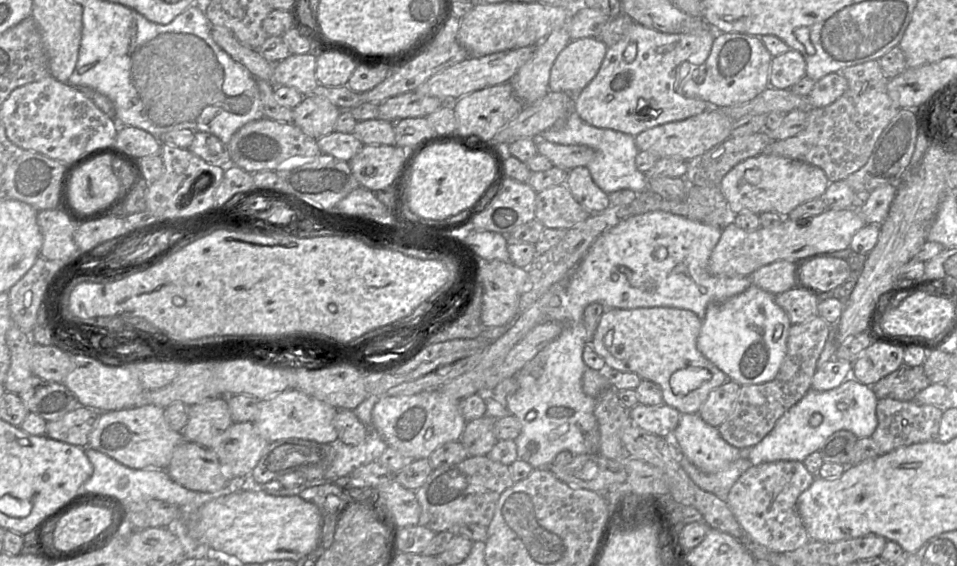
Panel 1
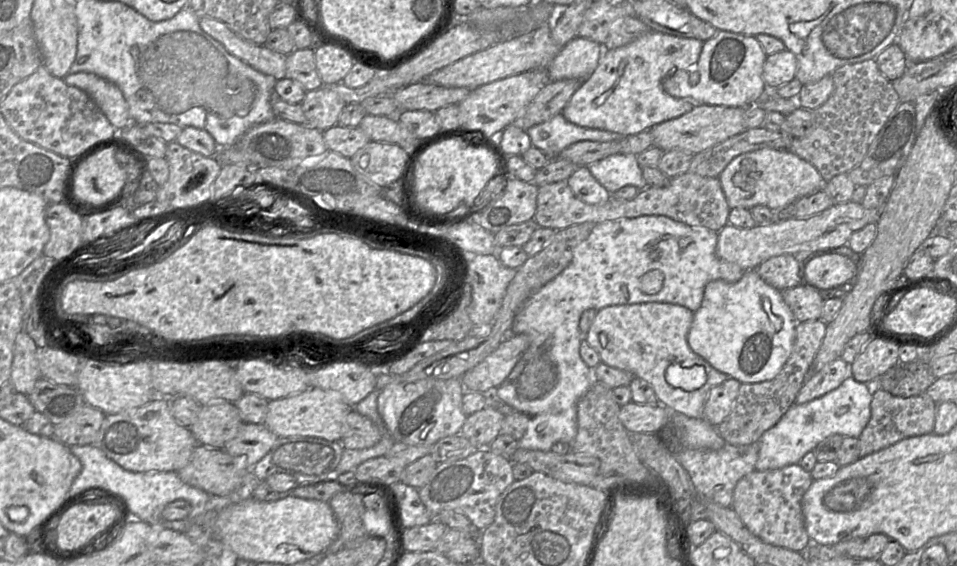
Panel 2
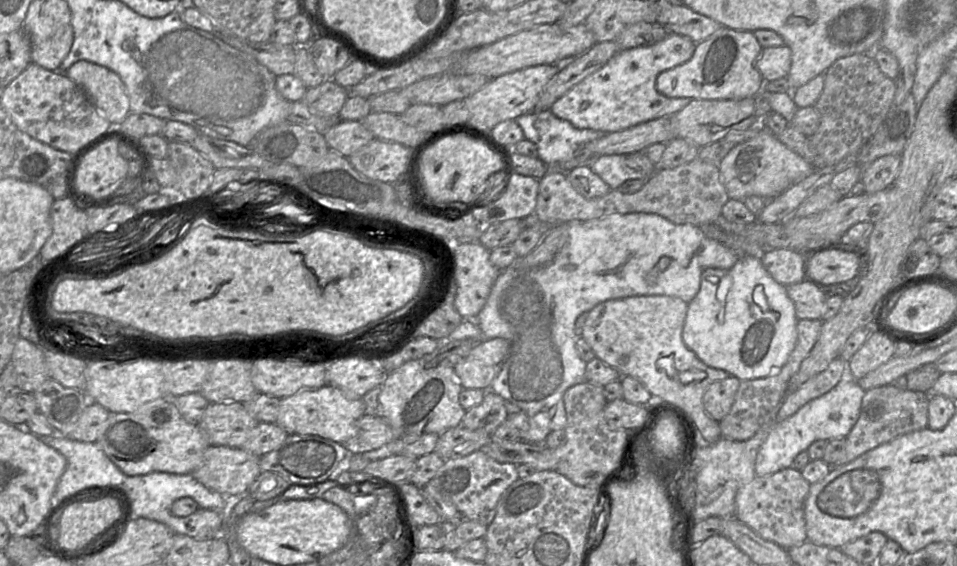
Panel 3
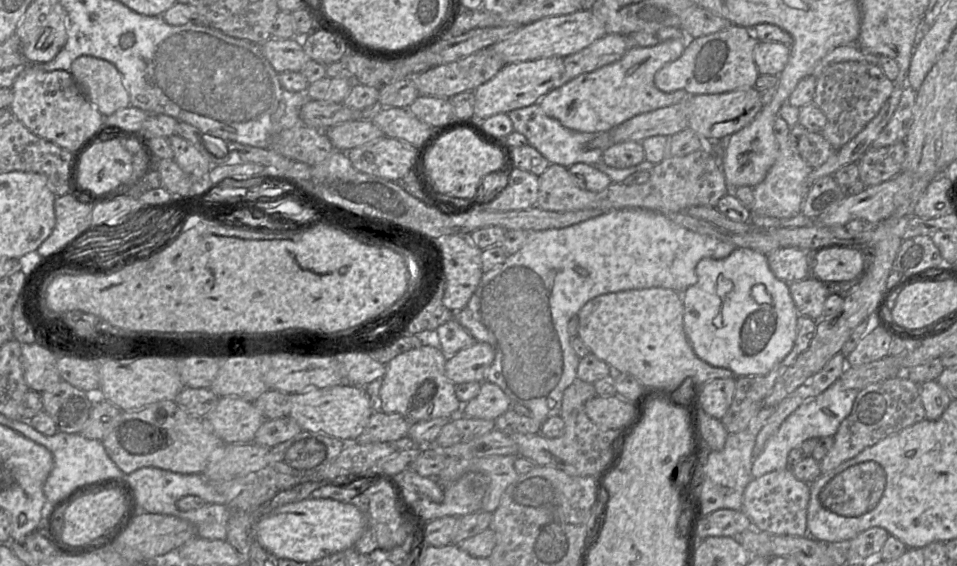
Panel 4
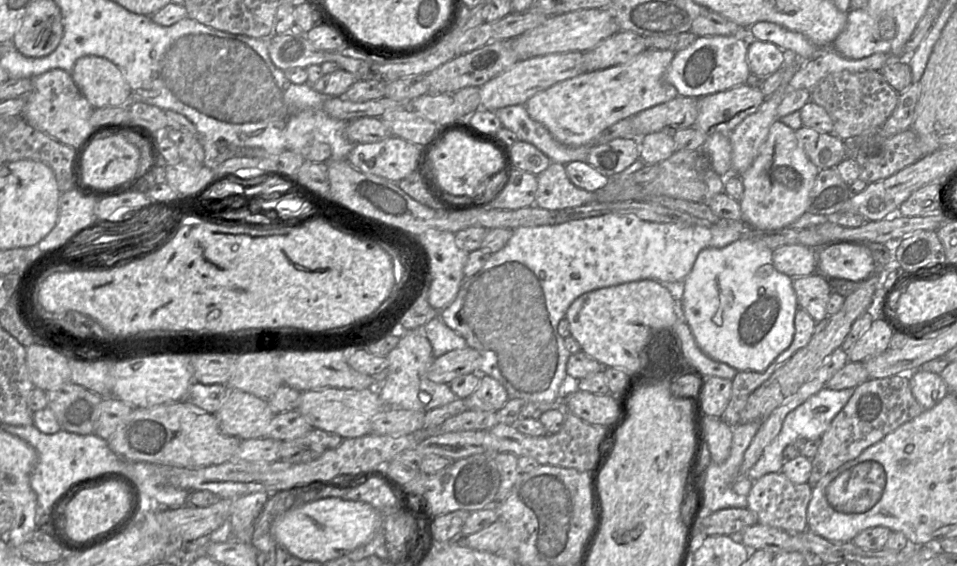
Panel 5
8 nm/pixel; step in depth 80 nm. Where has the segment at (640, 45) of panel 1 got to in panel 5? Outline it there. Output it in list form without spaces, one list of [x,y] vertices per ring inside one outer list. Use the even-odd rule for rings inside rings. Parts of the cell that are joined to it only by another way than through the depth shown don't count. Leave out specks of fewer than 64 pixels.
[[[646,49],[627,62],[584,72],[538,92],[525,103],[526,110],[563,145],[592,145],[600,133],[620,120],[679,95],[666,81],[666,72],[674,56],[675,52],[671,50]]]

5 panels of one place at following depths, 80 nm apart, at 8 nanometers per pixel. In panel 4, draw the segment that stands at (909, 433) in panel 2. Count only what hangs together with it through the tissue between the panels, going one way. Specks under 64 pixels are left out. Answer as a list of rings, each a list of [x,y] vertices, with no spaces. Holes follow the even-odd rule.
[[[897,375],[866,386],[858,392],[851,413],[839,425],[833,436],[832,448],[819,462],[821,473],[837,468],[865,448],[925,418],[920,385],[905,375]]]

